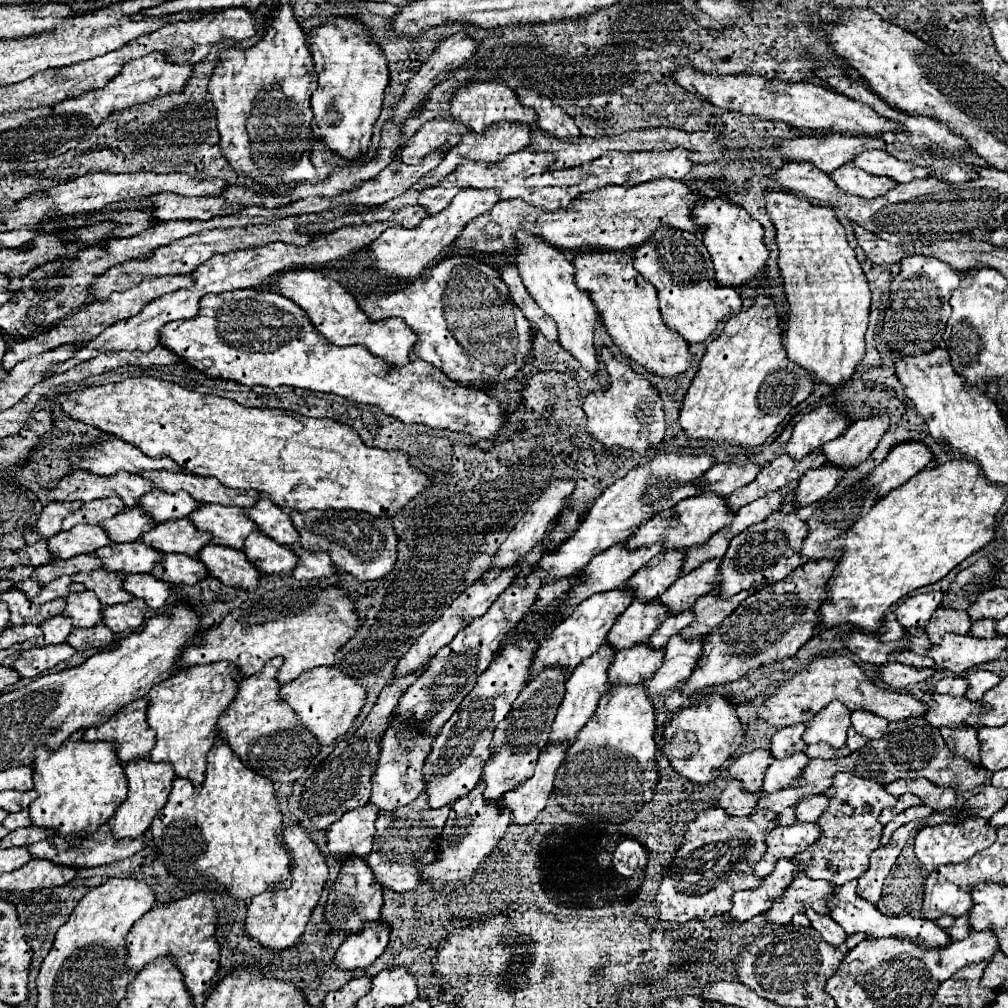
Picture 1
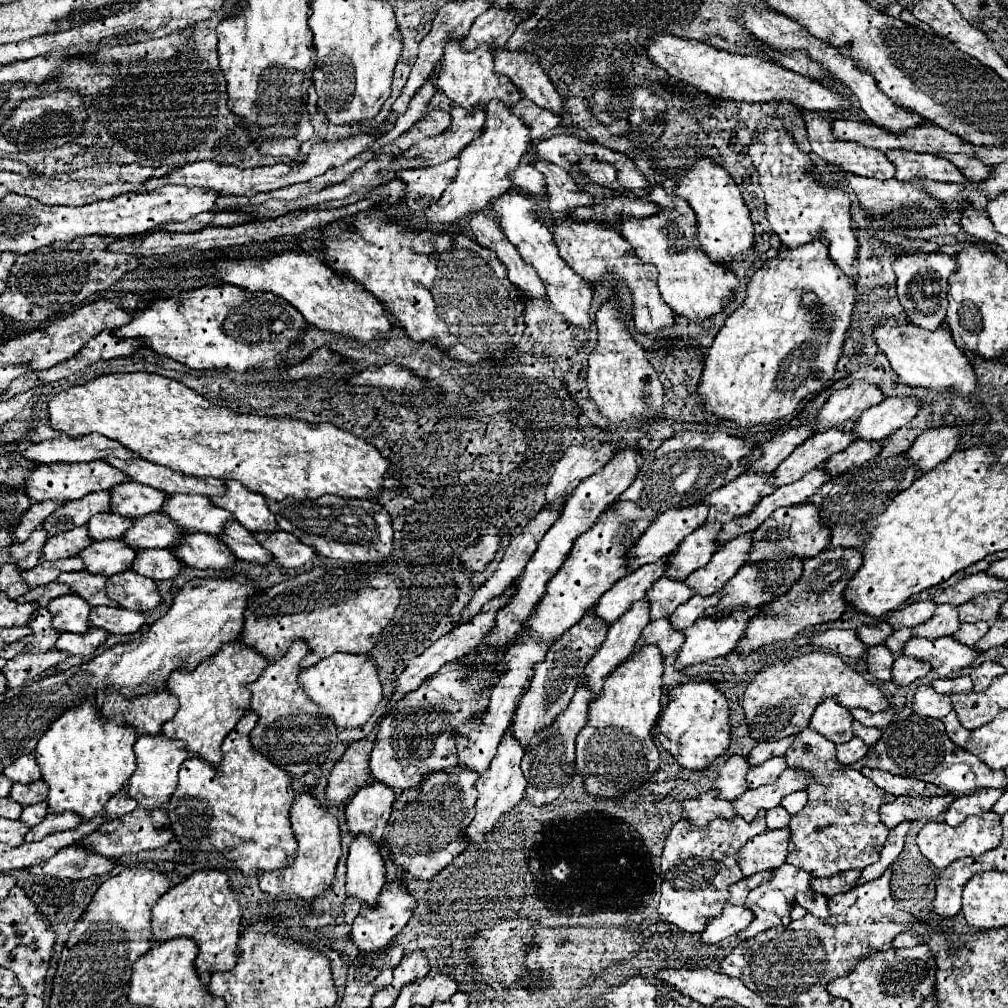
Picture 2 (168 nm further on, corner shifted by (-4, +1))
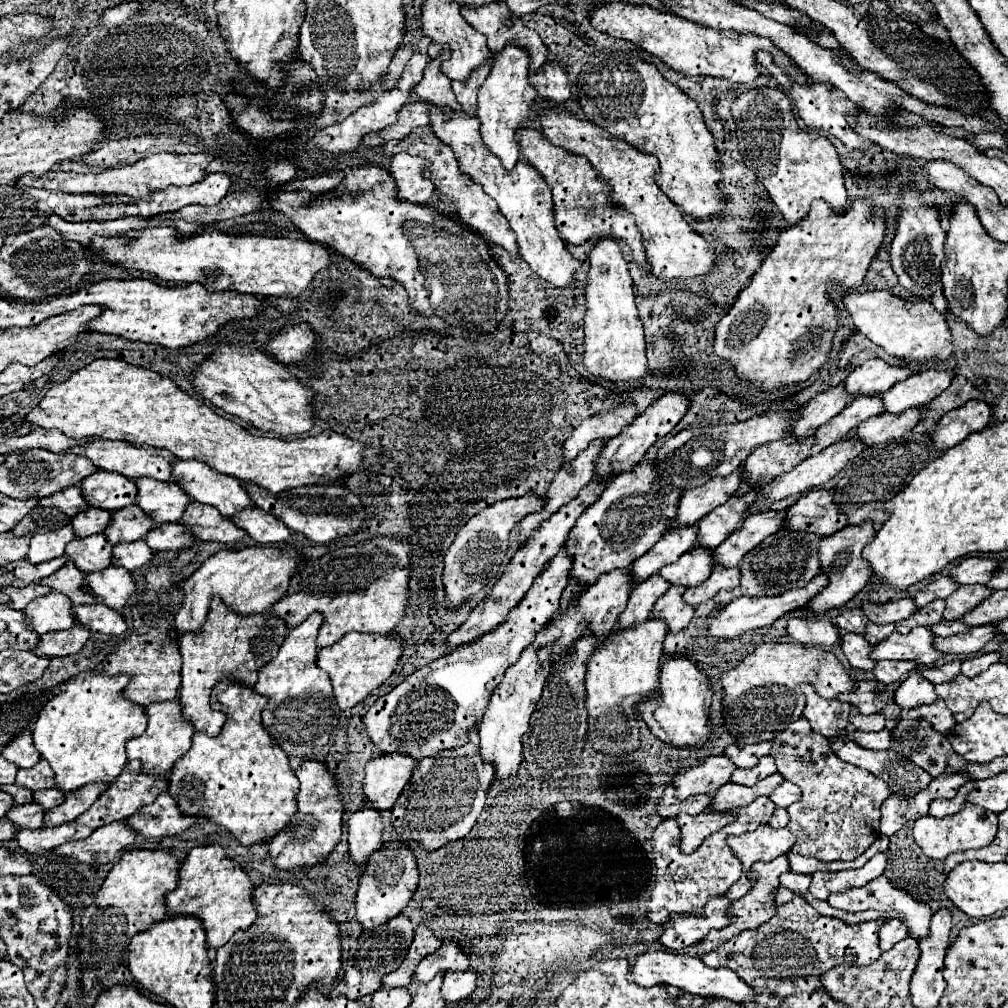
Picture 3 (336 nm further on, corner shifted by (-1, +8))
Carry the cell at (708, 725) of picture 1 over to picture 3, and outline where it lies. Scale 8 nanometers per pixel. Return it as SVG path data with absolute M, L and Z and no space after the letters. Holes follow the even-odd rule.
M671 656L661 666L661 696L655 700L645 700L637 706L639 716L645 720L649 730L663 742L675 748L699 748L709 740L713 726L709 724L713 690L707 674L703 674L695 662L683 656Z

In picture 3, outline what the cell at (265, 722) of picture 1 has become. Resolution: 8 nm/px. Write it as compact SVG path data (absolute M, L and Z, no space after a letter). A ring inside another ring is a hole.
M311 614L303 624L289 630L279 648L279 654L259 670L257 684L253 686L253 690L269 698L269 704L261 714L263 728L289 758L315 758L315 754L329 742L339 722L337 702L331 690L329 676L315 666L315 638L321 622L321 614Z

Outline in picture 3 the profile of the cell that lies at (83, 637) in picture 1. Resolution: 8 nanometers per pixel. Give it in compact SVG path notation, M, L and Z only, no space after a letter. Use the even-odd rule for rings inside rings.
M75 624L69 630L57 630L57 632L47 632L41 636L35 654L39 656L69 656L75 654L83 648L83 644L91 638L91 632L87 628L81 628L81 624Z

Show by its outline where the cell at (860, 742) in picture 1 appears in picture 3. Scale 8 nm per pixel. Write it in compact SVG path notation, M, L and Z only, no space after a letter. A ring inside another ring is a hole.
M851 708L849 722L855 730L861 730L861 732L877 732L885 728L885 718L881 714L863 716L863 714L859 714L857 708Z

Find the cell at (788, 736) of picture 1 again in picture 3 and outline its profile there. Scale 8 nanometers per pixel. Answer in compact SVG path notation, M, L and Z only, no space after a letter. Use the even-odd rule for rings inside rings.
M759 742L759 744L747 744L743 748L739 746L729 746L725 750L725 756L729 756L737 768L753 768L753 764L757 764L757 760L765 754L769 754L771 750L771 742Z

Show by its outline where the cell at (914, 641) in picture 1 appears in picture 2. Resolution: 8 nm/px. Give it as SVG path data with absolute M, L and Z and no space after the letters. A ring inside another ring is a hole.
M910 627L898 629L898 631L892 631L892 633L888 635L888 639L884 641L884 645L886 645L894 655L900 655L904 643L906 643L910 637L912 637L912 629L910 629Z

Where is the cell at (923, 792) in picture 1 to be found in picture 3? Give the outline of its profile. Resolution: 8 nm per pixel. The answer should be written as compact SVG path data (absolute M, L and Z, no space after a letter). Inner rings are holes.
M843 738L831 740L835 754L855 764L857 768L869 770L873 776L887 782L891 792L901 796L915 796L919 790L925 790L931 784L931 776L913 762L905 762L903 756L891 750L865 750L853 742L843 742Z

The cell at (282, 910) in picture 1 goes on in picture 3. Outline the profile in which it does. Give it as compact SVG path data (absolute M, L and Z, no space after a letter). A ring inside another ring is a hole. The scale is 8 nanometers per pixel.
M305 760L295 770L301 786L297 792L297 814L289 824L289 830L275 836L269 842L269 856L277 870L299 870L299 868L313 868L327 860L333 848L341 840L341 816L343 816L343 802L341 794L335 786L333 776L327 772L325 764L315 760Z

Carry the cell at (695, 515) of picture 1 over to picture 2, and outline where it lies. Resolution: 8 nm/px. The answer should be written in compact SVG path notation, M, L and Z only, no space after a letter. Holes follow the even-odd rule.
M742 473L734 481L726 483L722 489L714 491L704 499L710 503L708 521L728 523L736 517L748 515L750 509L766 495L774 493L776 487L770 485L772 473Z

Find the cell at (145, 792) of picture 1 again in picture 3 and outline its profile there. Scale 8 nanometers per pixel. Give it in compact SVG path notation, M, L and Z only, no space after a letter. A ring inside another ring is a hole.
M179 700L173 702L159 702L159 704L149 704L145 708L147 712L147 728L141 736L133 736L127 740L127 760L141 760L141 772L149 776L165 776L177 758L185 756L185 752L191 748L191 736L193 736L193 726L187 724L181 718L181 706Z

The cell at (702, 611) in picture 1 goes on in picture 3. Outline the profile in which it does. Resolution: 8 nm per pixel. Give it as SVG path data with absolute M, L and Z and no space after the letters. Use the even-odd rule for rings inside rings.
M779 530L777 534L767 536L757 548L753 548L753 552L747 552L743 556L741 584L737 588L737 594L777 596L781 592L809 584L809 580L819 574L819 540L821 536L793 530Z

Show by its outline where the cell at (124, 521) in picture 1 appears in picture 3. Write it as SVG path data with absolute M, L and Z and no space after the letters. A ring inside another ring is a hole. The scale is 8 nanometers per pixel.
M87 508L85 512L79 512L77 516L73 516L71 524L75 528L75 534L85 538L97 532L103 532L103 528L109 524L111 520L111 512L103 510L103 508Z

